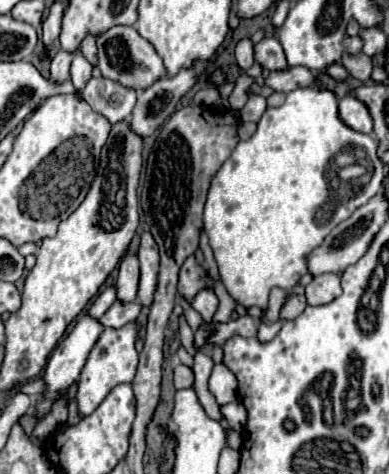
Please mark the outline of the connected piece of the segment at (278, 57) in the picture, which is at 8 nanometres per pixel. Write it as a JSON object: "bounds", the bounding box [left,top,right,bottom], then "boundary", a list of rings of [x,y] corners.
{"bounds":[253,36,287,72],"boundary":[[[267,36],[259,44],[255,44],[253,46],[253,52],[255,52],[255,62],[261,68],[269,70],[269,72],[287,68],[287,60],[283,56],[283,48],[281,48],[279,40],[273,38],[273,36]]]}

